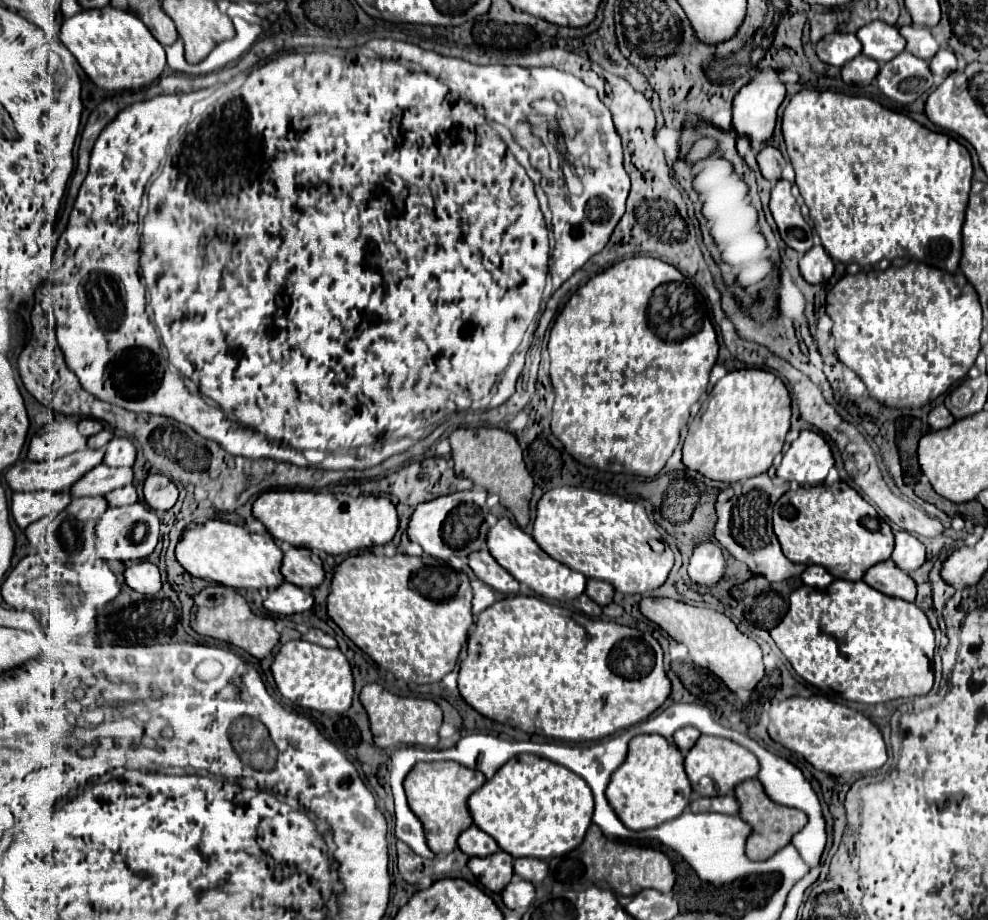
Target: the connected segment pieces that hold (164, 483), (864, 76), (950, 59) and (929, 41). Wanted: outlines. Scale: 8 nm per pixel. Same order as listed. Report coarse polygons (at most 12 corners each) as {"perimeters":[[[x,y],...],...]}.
{"perimeters":[[[148,475],[144,501],[154,511],[168,511],[178,499],[166,475]],[[858,55],[842,67],[842,81],[870,85],[878,61]],[[940,49],[930,63],[936,79],[946,79],[958,65],[956,55]],[[914,25],[898,29],[906,49],[930,61],[938,43],[930,29]]]}

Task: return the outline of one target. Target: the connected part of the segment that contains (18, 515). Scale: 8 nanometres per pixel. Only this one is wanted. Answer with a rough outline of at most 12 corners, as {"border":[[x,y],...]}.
{"border":[[68,491],[14,493],[10,511],[24,531],[56,517],[72,501]]}

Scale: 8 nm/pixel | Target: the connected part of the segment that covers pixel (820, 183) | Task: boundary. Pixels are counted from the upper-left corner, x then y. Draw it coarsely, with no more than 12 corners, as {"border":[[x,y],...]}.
{"border":[[868,97],[782,117],[834,261],[958,271],[972,159]]}

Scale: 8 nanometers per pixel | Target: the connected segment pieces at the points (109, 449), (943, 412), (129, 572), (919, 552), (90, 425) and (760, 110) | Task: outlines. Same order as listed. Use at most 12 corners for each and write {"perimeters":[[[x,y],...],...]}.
{"perimeters":[[[114,437],[104,447],[102,463],[132,467],[136,447],[126,437]],[[944,405],[928,413],[932,429],[944,429],[954,423],[952,413]],[[150,561],[130,565],[124,581],[132,591],[156,595],[160,571]],[[892,527],[892,561],[906,573],[926,561],[926,547],[900,527]],[[80,419],[78,431],[84,437],[102,431],[96,419]],[[760,71],[734,99],[734,131],[768,141],[786,87]]]}

